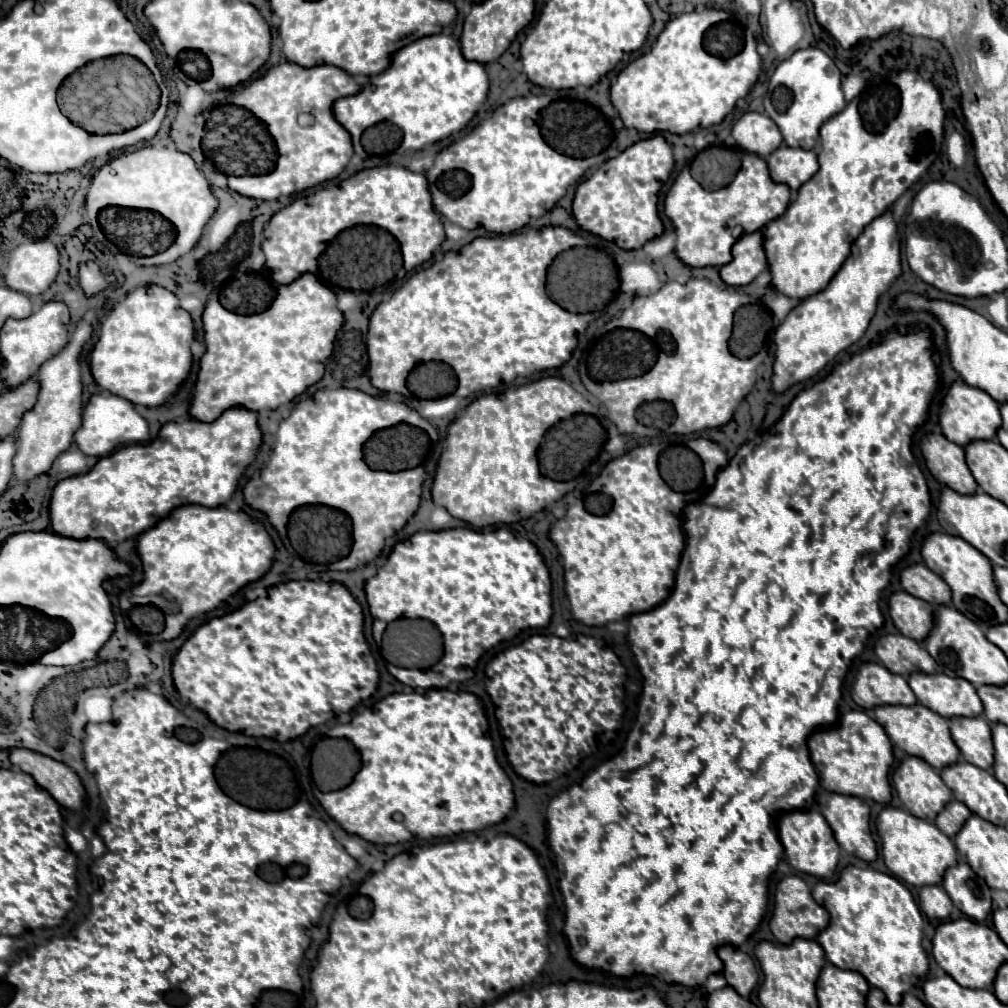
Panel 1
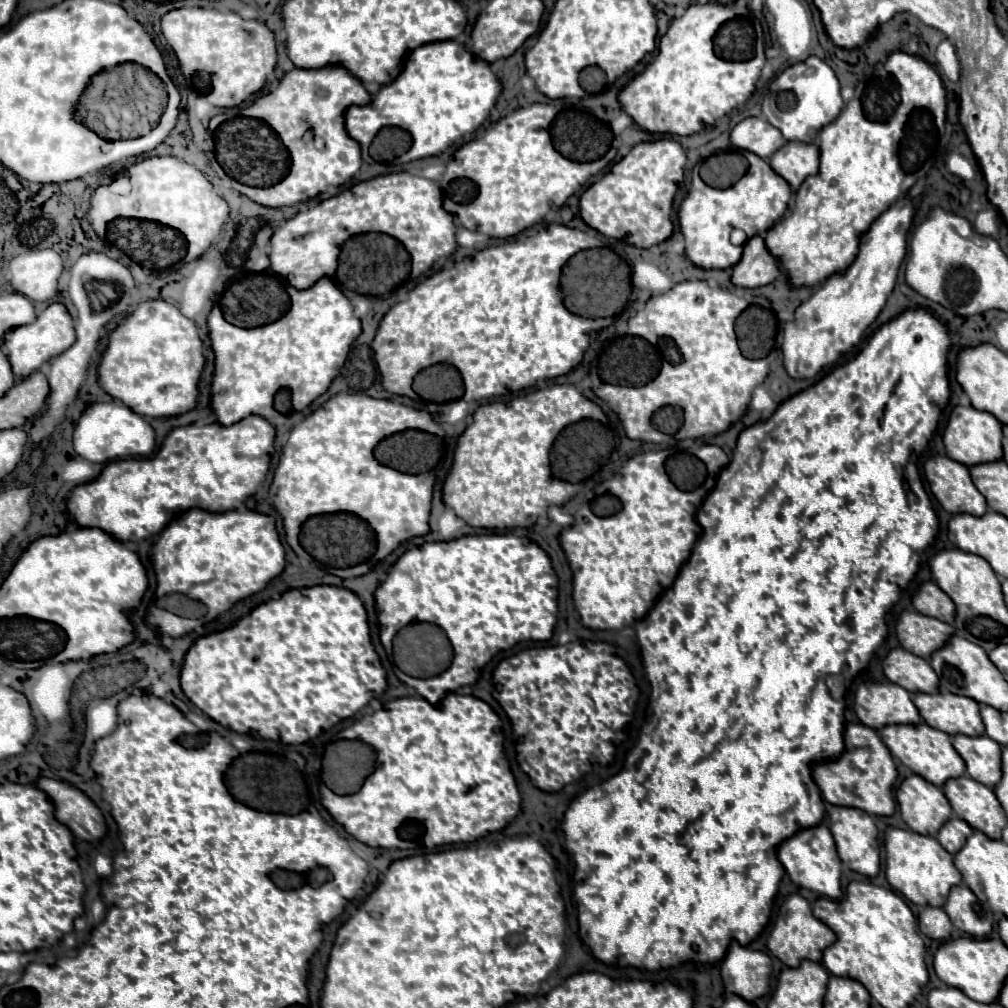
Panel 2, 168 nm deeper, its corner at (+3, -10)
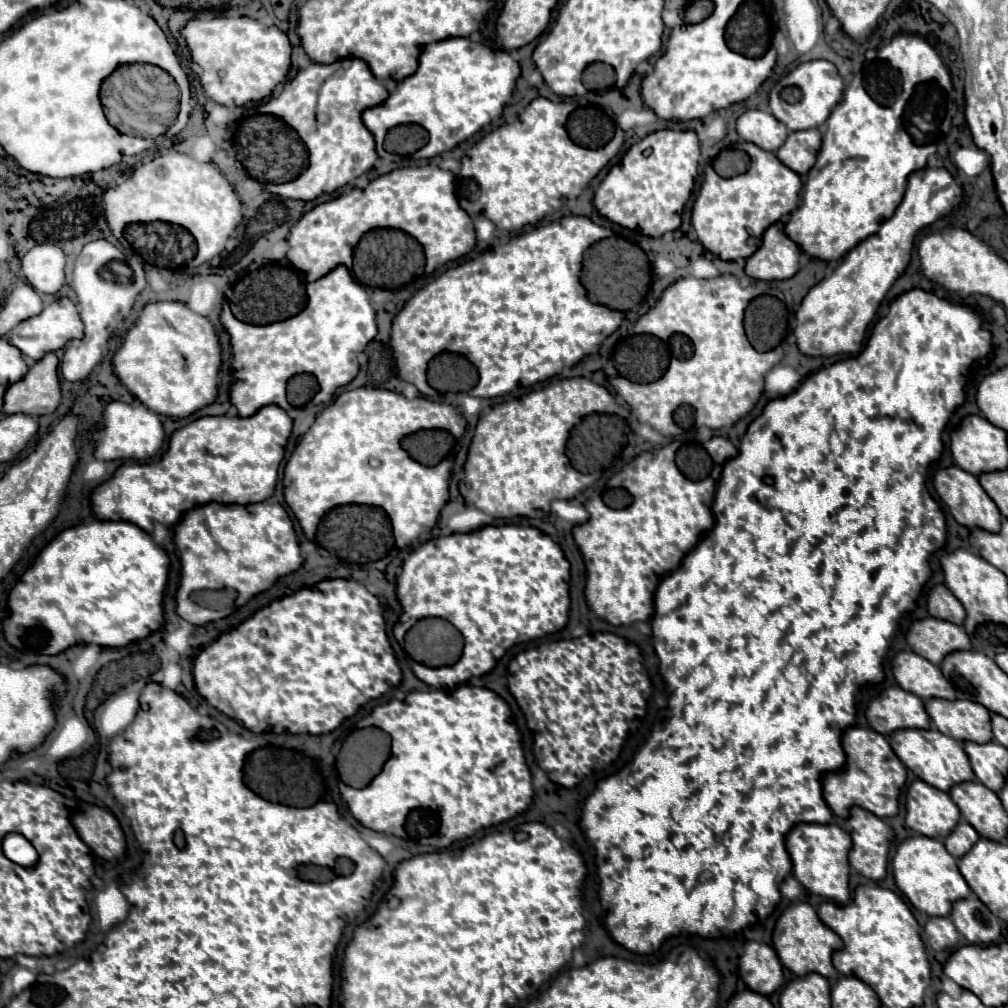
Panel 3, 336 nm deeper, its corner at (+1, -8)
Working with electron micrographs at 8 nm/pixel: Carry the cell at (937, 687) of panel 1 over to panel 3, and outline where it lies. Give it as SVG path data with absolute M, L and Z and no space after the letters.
M928 699L924 707L936 729L944 735L956 741L992 741L990 711L984 705L966 699Z

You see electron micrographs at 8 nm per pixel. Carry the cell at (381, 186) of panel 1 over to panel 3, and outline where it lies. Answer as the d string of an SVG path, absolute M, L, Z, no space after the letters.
M404 167L376 177L366 189L352 189L304 213L288 233L286 259L304 273L306 281L316 281L338 265L352 269L352 245L358 243L362 233L378 228L404 229L424 245L427 275L439 265L466 255L476 245L472 219L454 197L454 175L438 167Z

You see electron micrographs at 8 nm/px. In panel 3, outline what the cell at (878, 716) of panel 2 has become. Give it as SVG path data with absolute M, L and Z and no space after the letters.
M898 685L878 693L868 709L866 719L872 729L882 735L890 735L896 729L928 729L930 717L924 711L924 701L914 693L900 689Z

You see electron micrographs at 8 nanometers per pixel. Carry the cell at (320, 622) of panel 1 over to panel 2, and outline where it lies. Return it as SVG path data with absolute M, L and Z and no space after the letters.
M318 585L318 587L312 587L312 589L286 591L280 599L272 599L272 601L262 603L260 607L256 607L250 615L240 619L234 627L212 633L212 635L206 635L206 637L200 637L198 641L194 641L194 645L190 647L190 651L188 651L186 659L184 659L180 685L182 685L184 693L186 693L186 697L198 709L202 709L208 717L212 717L216 723L224 725L226 729L232 729L236 733L258 739L276 741L277 736L282 743L306 743L306 741L314 739L316 735L320 735L320 733L328 731L330 727L334 727L338 721L354 715L360 707L368 705L372 701L372 697L382 695L388 681L386 681L386 669L382 667L380 657L374 651L372 639L370 639L370 625L368 625L368 613L364 609L364 603L350 589L334 587L334 585Z

